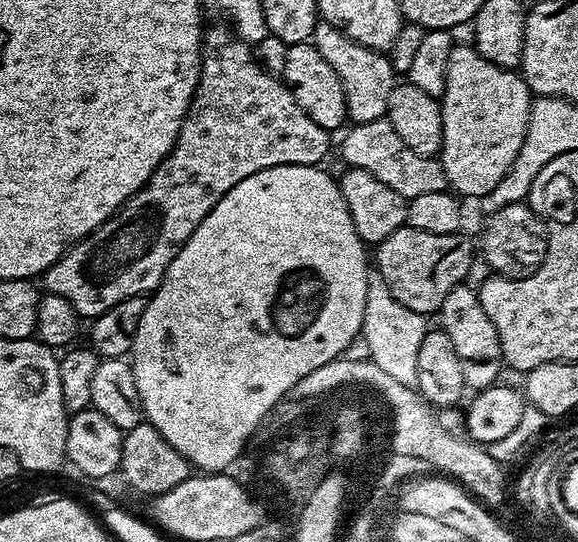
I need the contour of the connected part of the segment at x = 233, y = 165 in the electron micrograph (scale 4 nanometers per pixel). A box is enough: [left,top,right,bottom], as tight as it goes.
[45,24,331,319]

